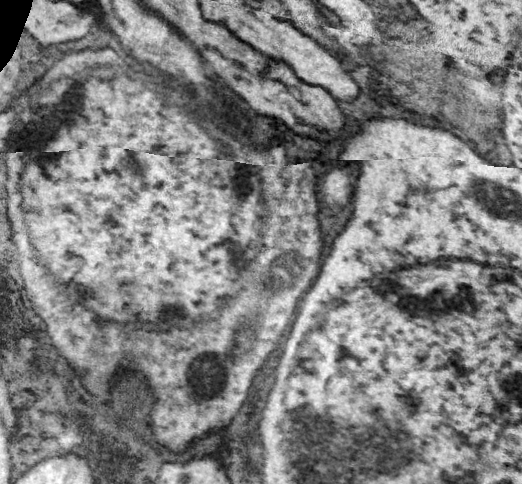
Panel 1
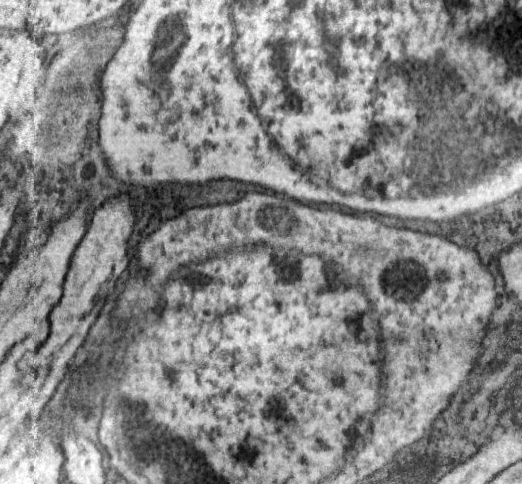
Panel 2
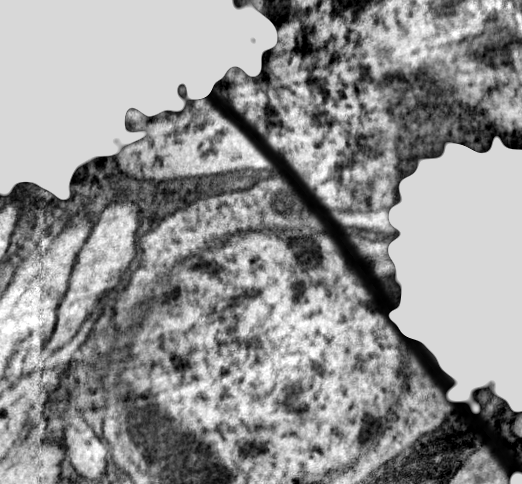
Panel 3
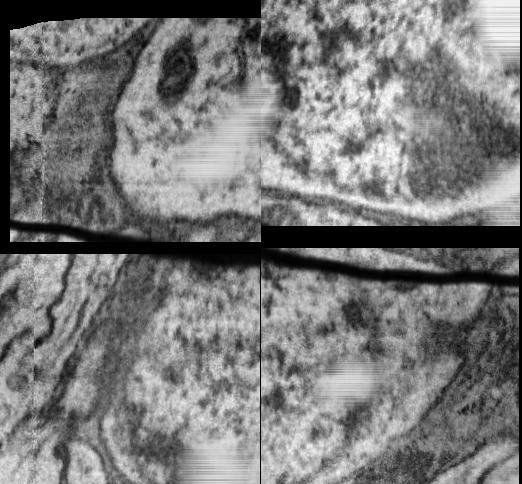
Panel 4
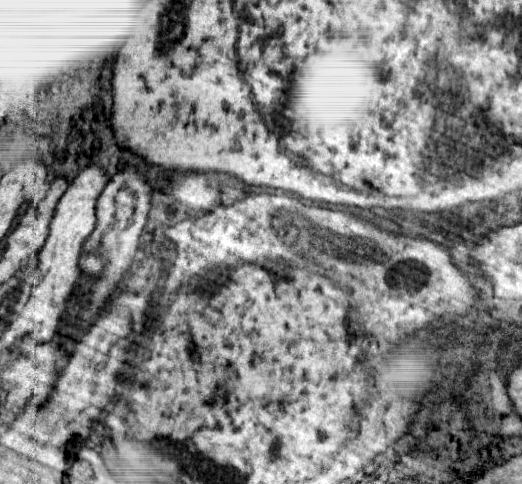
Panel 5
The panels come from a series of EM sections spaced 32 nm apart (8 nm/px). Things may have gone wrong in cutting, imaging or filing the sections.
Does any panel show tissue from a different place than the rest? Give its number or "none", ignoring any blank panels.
none

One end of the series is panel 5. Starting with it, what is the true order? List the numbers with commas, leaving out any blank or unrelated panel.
5, 1, 4, 2, 3

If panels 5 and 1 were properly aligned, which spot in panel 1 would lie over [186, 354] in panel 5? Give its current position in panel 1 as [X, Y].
[156, 144]

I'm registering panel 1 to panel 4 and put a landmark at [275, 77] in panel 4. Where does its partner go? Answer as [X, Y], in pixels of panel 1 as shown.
[430, 295]

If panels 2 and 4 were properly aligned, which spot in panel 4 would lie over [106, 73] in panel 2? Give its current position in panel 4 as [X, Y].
[114, 107]

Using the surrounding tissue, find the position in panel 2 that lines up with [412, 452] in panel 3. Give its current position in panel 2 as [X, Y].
[394, 467]

